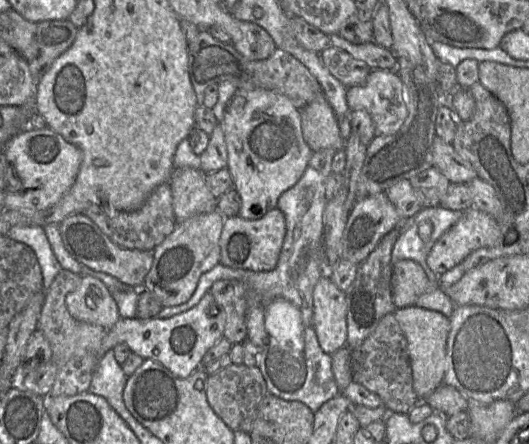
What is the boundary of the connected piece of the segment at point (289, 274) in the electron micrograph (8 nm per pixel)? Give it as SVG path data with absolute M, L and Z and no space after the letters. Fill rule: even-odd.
M335 149L312 152L305 172L298 182L281 194L277 207L285 217L286 234L279 255L277 266L268 272L254 272L235 269L220 263L205 272L199 279L191 298L177 306L164 307L155 318L167 319L186 312L196 306L212 285L218 280L237 280L246 288L245 300L247 340L257 348L257 367L260 369L267 391L286 401L300 401L316 412L327 401L340 394L332 371L332 356L325 353L318 342L313 324L313 290L320 277L328 274L323 253L324 211L326 206L326 181L332 173L332 160L337 153Z

